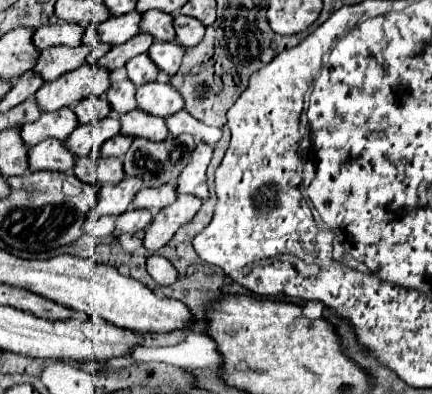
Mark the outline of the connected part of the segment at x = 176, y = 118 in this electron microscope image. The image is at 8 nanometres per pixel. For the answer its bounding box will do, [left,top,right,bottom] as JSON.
[165,109,221,145]

